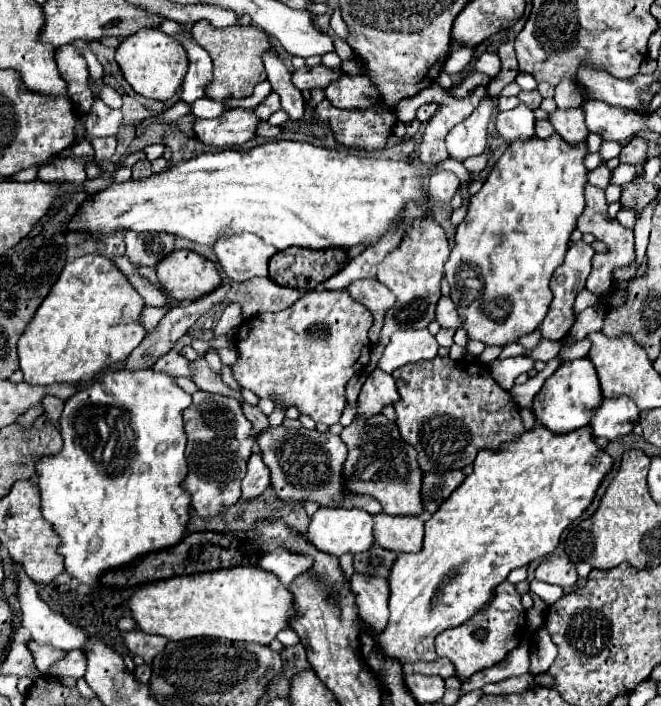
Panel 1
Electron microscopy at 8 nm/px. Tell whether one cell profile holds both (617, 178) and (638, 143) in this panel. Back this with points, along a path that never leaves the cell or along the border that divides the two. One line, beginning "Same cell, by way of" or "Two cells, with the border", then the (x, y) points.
Two cells, with the border (620, 163), (628, 163), (636, 166), (636, 168), (638, 169), (637, 178)

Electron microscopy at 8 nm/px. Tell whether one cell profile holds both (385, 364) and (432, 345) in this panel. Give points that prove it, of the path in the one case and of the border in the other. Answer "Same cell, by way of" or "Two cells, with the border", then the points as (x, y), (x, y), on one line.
Same cell, by way of (407, 346)

